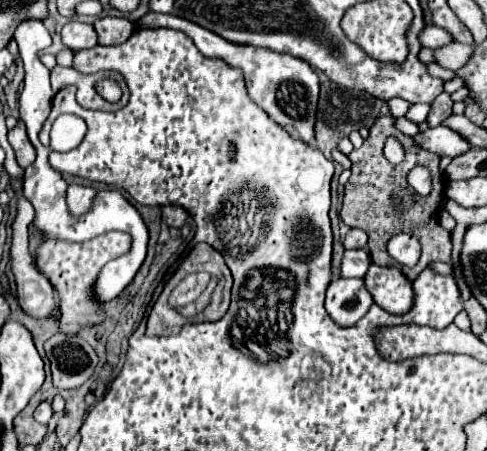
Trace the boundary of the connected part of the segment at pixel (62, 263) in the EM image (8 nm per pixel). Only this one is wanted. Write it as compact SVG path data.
M120 231L103 233L101 237L83 241L83 243L69 243L69 241L45 241L37 247L37 267L47 279L57 287L61 297L61 329L65 333L77 333L81 327L89 325L95 317L99 317L101 305L93 305L91 299L91 285L103 265L111 259L125 255L131 246L129 234Z

